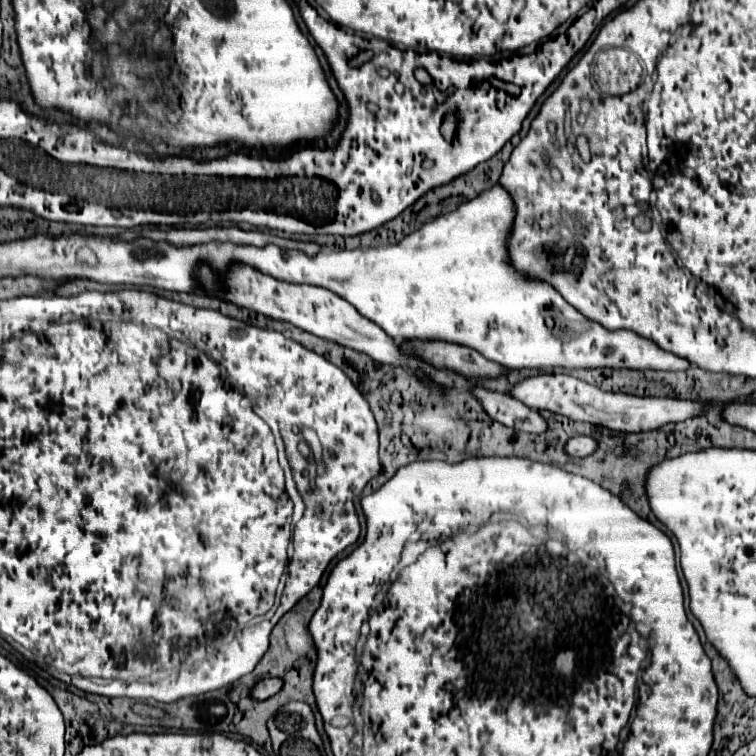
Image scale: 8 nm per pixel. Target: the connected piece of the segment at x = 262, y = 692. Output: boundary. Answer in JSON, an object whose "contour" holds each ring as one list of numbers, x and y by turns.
{"contour":[[262,678,260,682,254,684,254,688,250,690,250,696,254,700,266,700,266,698,274,696,280,688,282,688,282,680,280,678]]}

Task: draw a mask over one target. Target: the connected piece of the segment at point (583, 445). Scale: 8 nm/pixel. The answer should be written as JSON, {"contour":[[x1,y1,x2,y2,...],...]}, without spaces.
{"contour":[[574,436,566,444,566,452,576,458,590,456,590,454,594,454,594,450,596,450,596,438,588,438,588,436]]}

